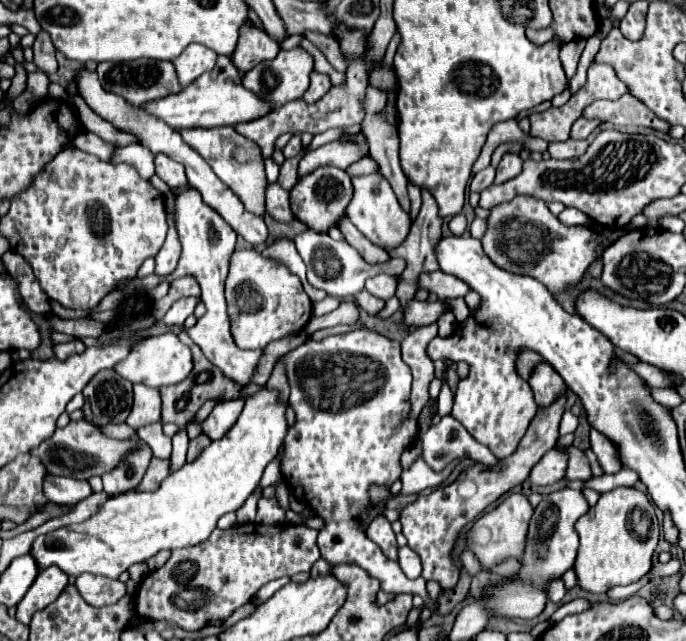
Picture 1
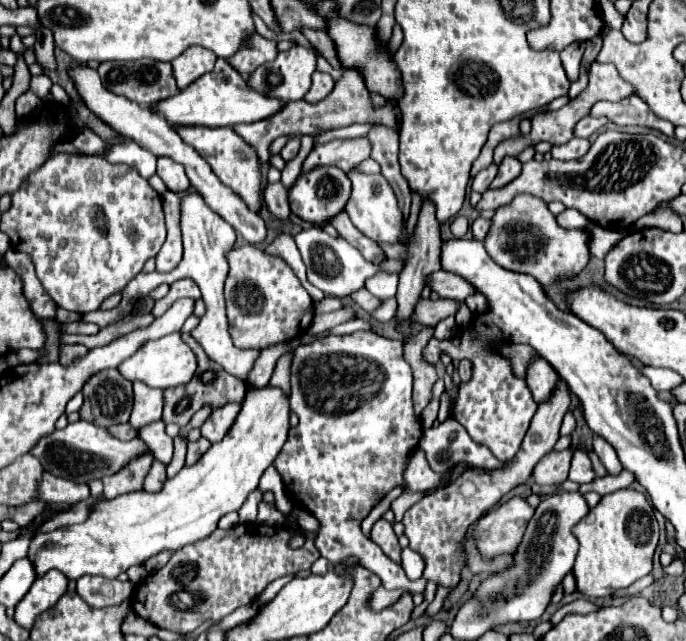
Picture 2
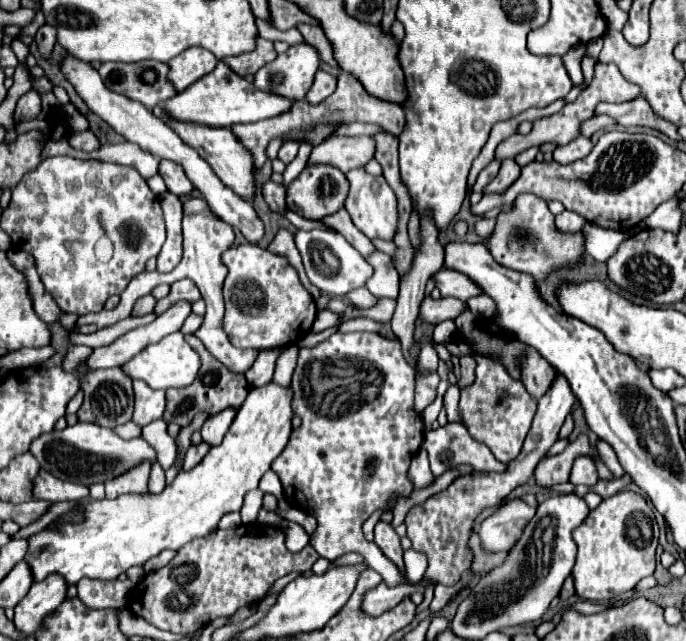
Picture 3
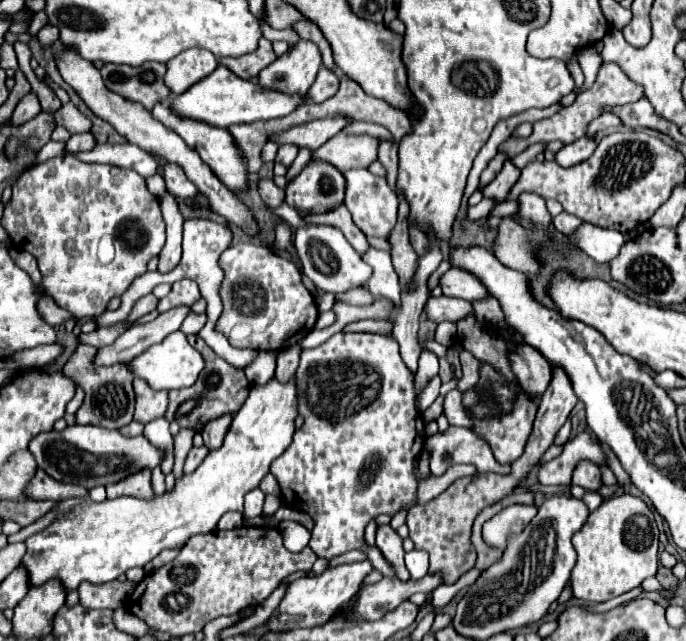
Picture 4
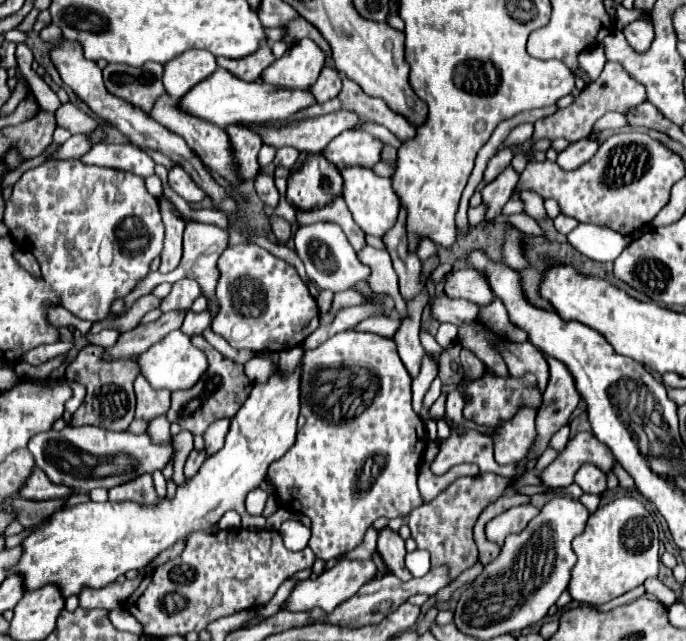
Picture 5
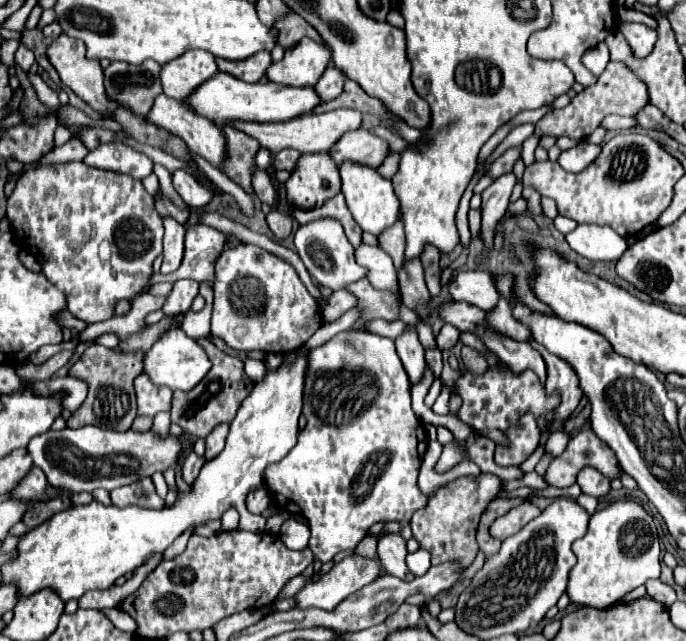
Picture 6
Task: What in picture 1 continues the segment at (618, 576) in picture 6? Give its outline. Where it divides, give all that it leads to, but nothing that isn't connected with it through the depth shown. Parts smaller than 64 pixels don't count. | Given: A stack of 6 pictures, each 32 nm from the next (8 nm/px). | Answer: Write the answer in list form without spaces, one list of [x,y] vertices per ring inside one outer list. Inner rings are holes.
[[[618,486],[600,494],[596,506],[592,506],[590,512],[576,522],[576,530],[580,536],[580,548],[574,568],[578,584],[584,590],[600,594],[616,584],[632,584],[648,574],[652,554],[659,541],[660,527],[654,504],[644,492],[632,486]]]

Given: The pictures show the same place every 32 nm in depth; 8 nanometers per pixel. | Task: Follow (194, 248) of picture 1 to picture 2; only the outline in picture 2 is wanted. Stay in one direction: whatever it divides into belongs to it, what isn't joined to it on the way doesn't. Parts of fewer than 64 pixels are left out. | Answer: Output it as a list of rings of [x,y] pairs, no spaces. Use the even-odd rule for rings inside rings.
[[[186,192],[180,198],[180,230],[184,242],[184,256],[180,264],[170,272],[170,284],[176,278],[194,278],[202,290],[202,300],[207,309],[204,318],[200,318],[200,324],[190,334],[196,342],[200,342],[200,346],[204,348],[210,360],[220,364],[228,374],[236,376],[238,380],[248,380],[248,374],[254,368],[260,352],[242,350],[232,344],[228,332],[228,318],[226,318],[226,302],[224,302],[224,280],[228,276],[226,254],[234,248],[236,232],[228,222],[216,216],[216,212],[208,208],[208,204],[204,204],[198,192]]]

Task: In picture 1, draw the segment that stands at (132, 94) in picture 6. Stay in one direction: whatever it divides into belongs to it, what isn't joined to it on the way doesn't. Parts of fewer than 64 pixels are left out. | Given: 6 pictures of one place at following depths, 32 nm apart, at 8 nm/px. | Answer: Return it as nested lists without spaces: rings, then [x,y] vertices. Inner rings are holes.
[[[138,58],[130,62],[100,62],[98,64],[98,78],[104,90],[122,96],[128,100],[128,104],[142,106],[150,100],[164,98],[168,94],[176,94],[182,90],[180,82],[176,80],[176,70],[172,62],[166,60],[150,60],[150,58]]]

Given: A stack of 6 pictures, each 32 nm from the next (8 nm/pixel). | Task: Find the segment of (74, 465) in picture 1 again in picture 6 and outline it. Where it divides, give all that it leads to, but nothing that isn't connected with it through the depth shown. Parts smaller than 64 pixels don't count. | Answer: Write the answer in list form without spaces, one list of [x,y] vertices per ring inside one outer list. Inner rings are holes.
[[[82,426],[82,428],[64,428],[60,432],[48,430],[40,436],[34,436],[28,444],[28,452],[48,482],[54,488],[62,488],[64,494],[76,492],[92,492],[96,488],[118,488],[132,484],[144,476],[152,476],[154,472],[164,472],[166,468],[174,468],[180,442],[176,436],[156,438],[152,432],[116,432],[104,430],[100,426]]]

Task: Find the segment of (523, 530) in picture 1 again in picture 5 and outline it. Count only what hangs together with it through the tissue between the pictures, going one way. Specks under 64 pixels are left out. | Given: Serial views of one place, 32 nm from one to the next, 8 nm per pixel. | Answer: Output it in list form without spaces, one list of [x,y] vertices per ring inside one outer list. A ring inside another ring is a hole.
[[[522,504],[522,506],[514,506],[504,510],[502,514],[498,514],[496,518],[492,518],[484,532],[486,538],[498,546],[504,544],[508,534],[516,534],[522,532],[522,528],[526,528],[526,524],[538,514],[538,508],[534,508],[532,504]]]

